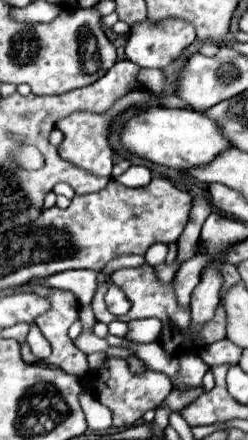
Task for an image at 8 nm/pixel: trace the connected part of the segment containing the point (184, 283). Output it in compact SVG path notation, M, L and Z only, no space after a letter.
M208 252L208 254L196 254L194 258L190 258L190 260L186 260L182 266L180 266L180 270L178 270L178 274L176 274L176 278L174 278L174 288L176 288L176 296L178 296L178 302L182 304L182 306L188 306L190 304L190 294L192 294L192 290L196 288L196 284L200 282L200 270L210 262L210 260L214 260L214 256Z

